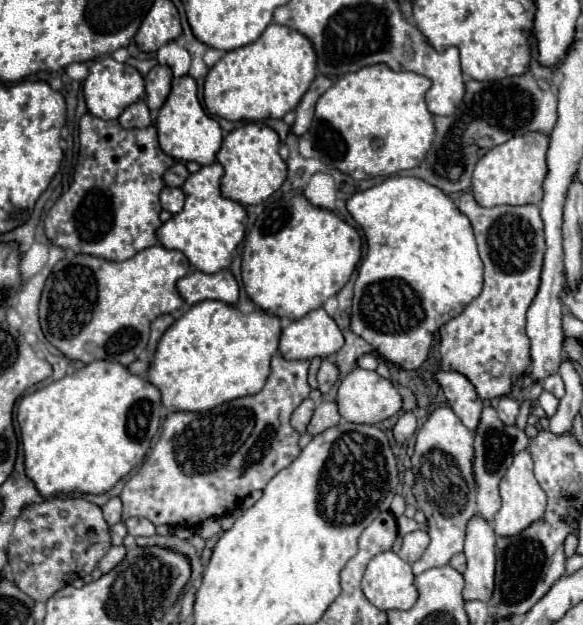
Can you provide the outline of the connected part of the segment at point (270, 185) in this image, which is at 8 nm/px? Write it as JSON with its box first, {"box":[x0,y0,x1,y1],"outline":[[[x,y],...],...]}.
{"box":[216,122,286,206],"outline":[[[248,122],[236,130],[232,130],[216,156],[216,160],[224,166],[222,176],[222,194],[230,200],[236,200],[244,206],[260,204],[272,192],[276,192],[286,180],[286,162],[278,154],[280,138],[276,130],[272,130],[264,122]]]}

